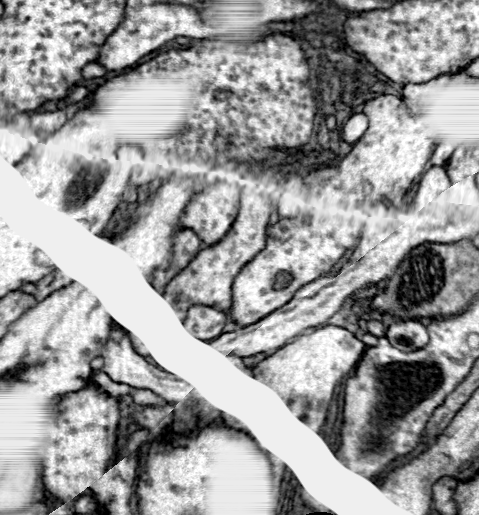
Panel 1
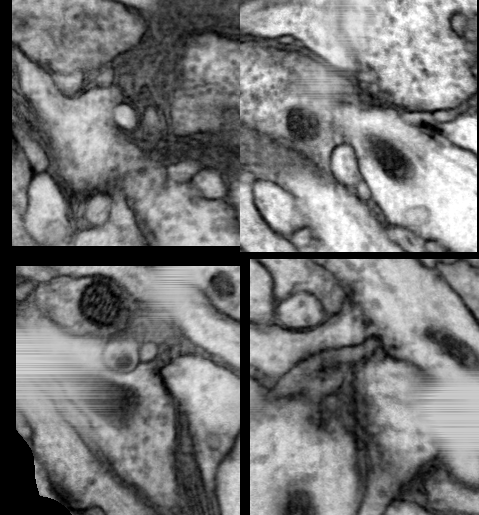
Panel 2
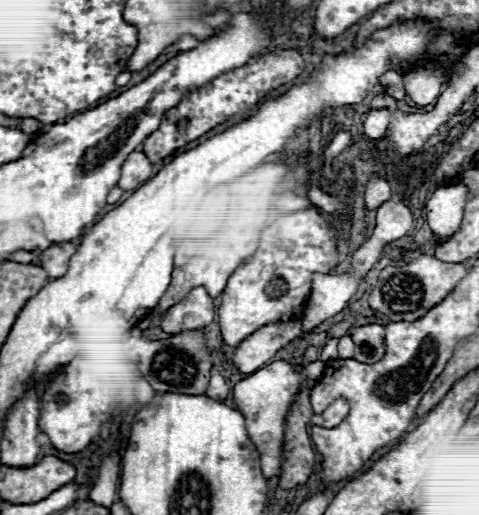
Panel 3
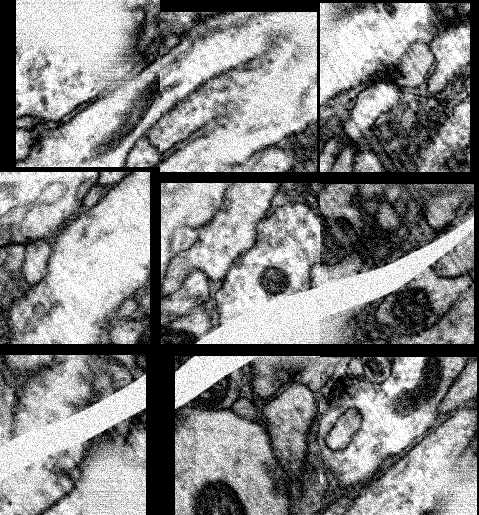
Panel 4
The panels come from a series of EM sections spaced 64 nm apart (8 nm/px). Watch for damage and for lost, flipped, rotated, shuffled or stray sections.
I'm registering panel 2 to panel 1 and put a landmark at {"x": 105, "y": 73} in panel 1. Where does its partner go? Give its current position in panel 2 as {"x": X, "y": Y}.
{"x": 357, "y": 77}

